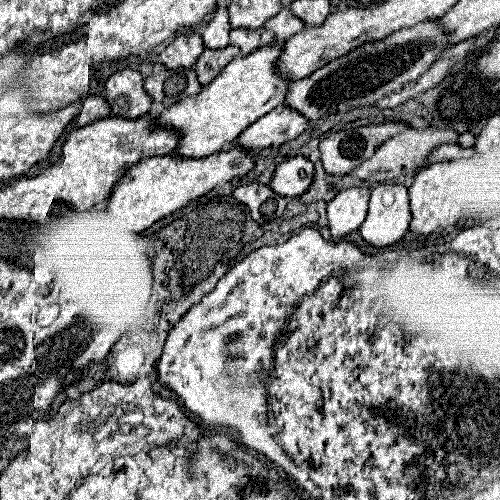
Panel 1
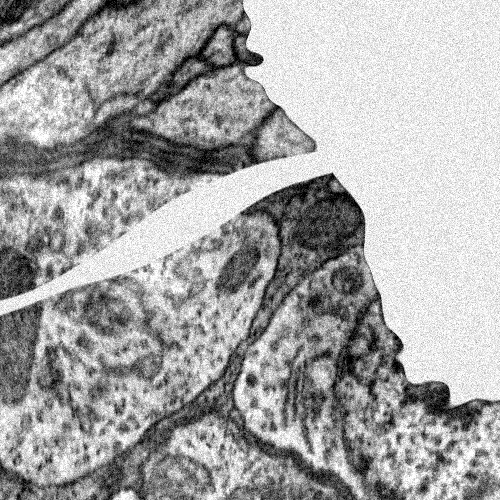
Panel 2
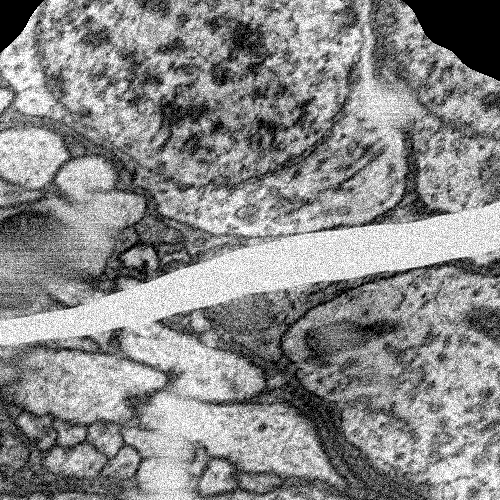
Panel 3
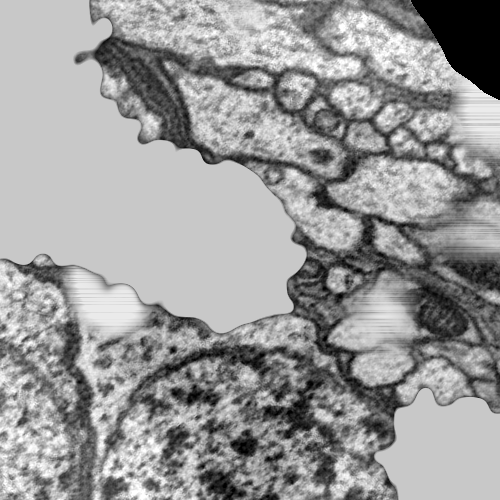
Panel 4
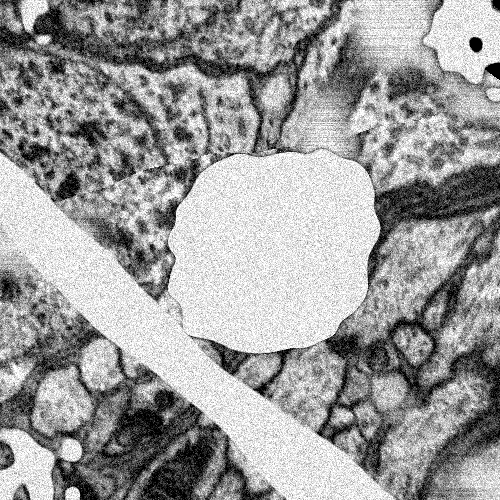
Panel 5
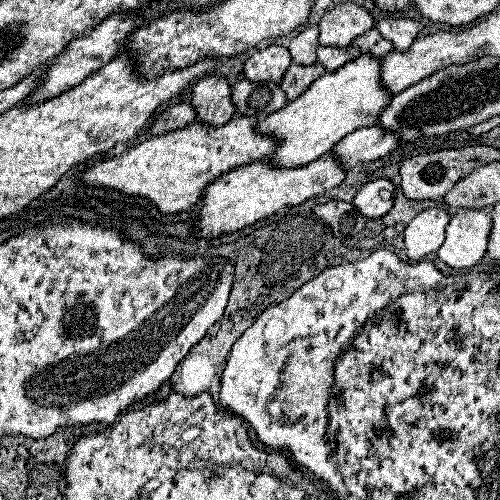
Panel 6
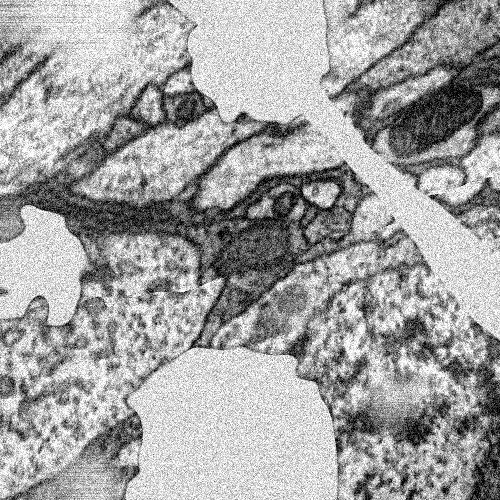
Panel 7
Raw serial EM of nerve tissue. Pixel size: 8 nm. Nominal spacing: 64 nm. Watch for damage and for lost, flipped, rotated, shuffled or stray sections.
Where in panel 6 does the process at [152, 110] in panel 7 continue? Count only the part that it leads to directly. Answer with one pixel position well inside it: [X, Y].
[212, 97]

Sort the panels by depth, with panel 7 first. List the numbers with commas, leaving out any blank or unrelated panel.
7, 2, 3, 4, 5, 6, 1

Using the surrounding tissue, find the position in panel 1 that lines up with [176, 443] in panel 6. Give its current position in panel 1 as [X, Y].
[115, 432]

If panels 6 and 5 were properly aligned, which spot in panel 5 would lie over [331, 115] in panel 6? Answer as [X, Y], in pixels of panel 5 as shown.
[311, 367]

